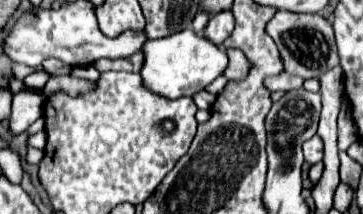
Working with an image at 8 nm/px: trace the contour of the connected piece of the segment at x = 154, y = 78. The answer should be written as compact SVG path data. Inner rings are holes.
M182 30L162 40L148 40L142 48L142 54L144 54L144 62L140 68L142 84L146 84L150 92L158 92L158 96L166 98L192 96L204 90L214 78L218 78L224 72L228 62L222 48L214 46L210 40L194 34L192 30Z

